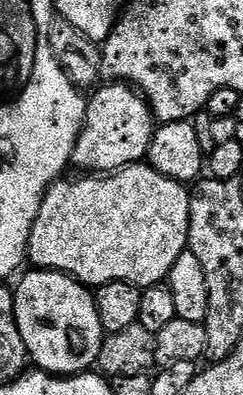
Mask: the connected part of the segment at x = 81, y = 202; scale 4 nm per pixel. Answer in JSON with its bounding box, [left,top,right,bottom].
[27,164,192,288]

